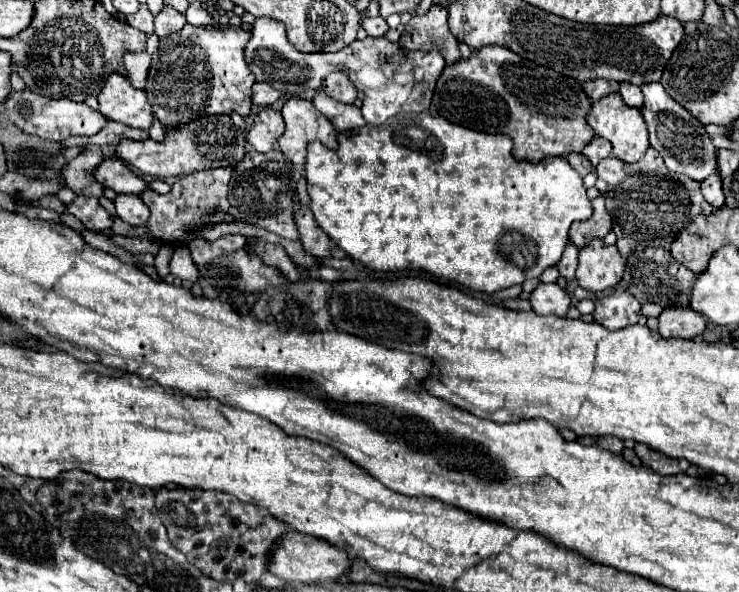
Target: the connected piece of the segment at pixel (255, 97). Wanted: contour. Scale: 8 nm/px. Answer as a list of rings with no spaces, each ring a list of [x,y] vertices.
[[[256,82],[256,84],[252,86],[250,98],[252,98],[252,104],[254,104],[254,106],[270,106],[270,104],[274,104],[278,98],[282,98],[282,92],[274,90],[272,86],[258,84],[258,82]]]

